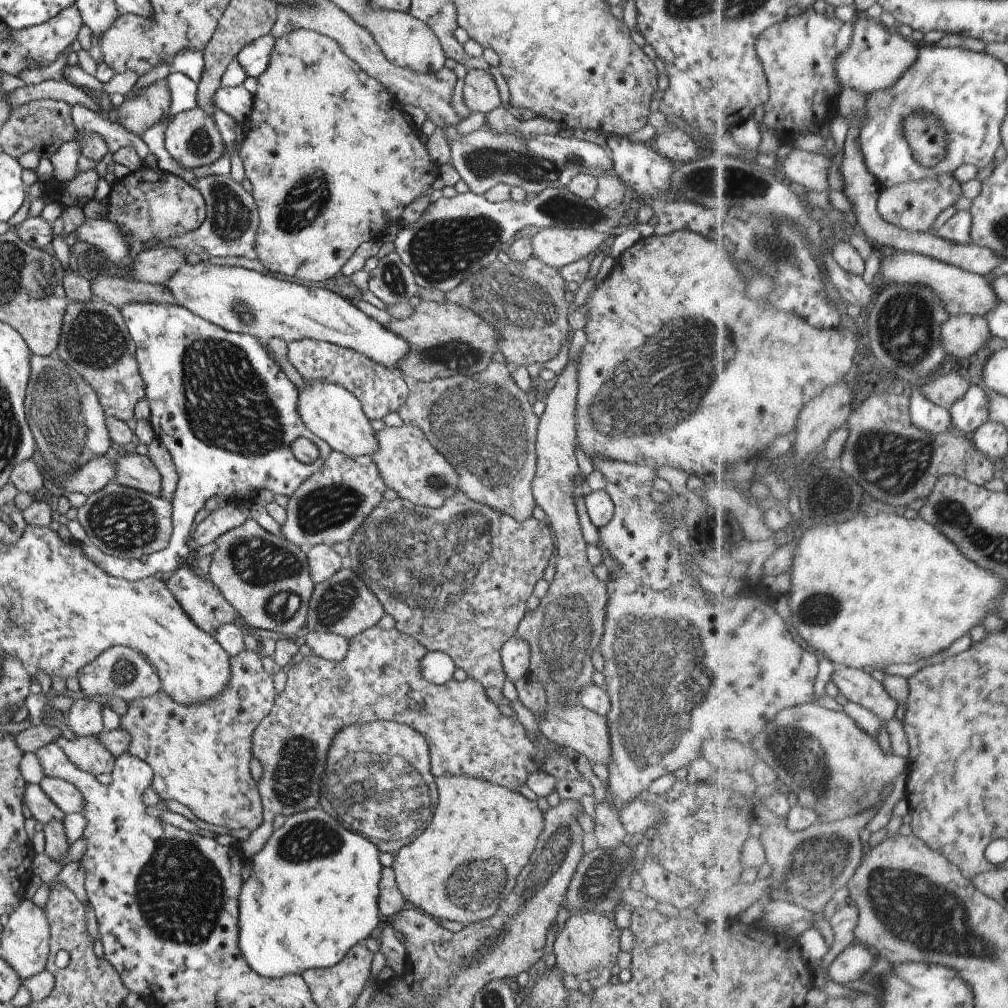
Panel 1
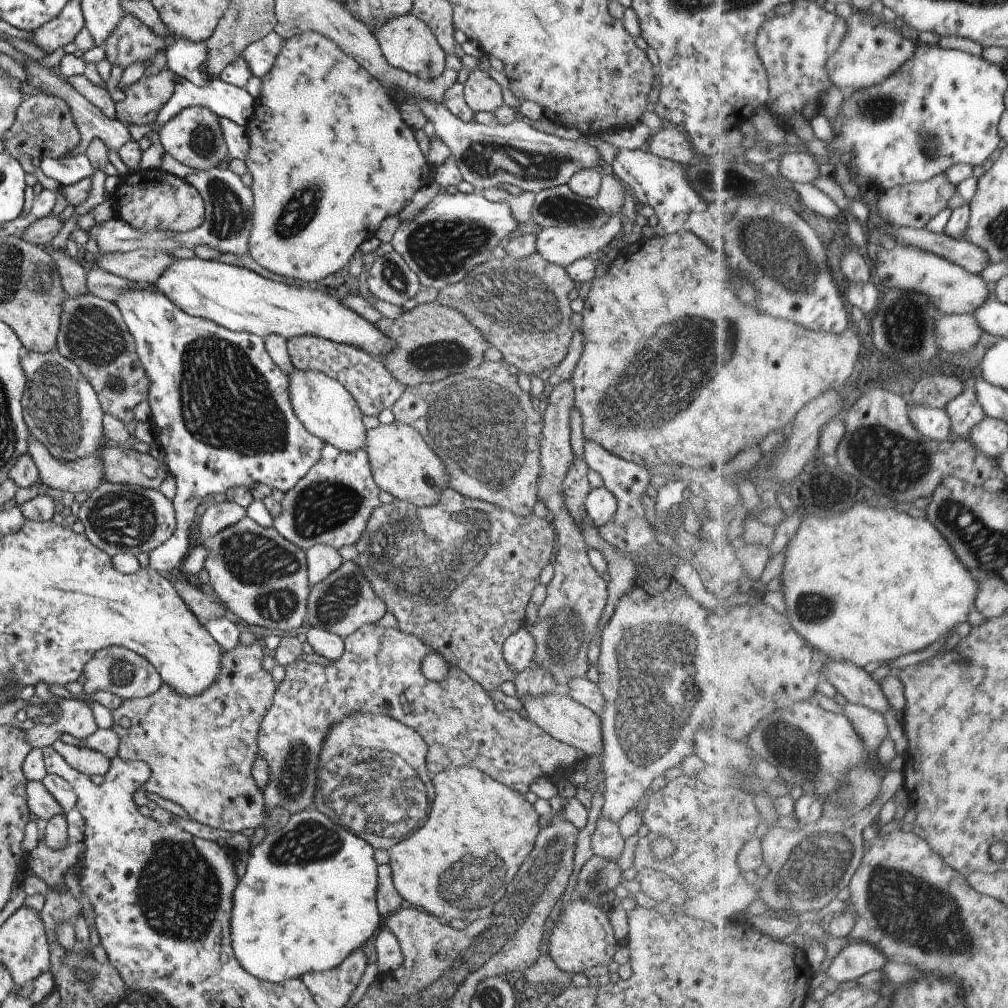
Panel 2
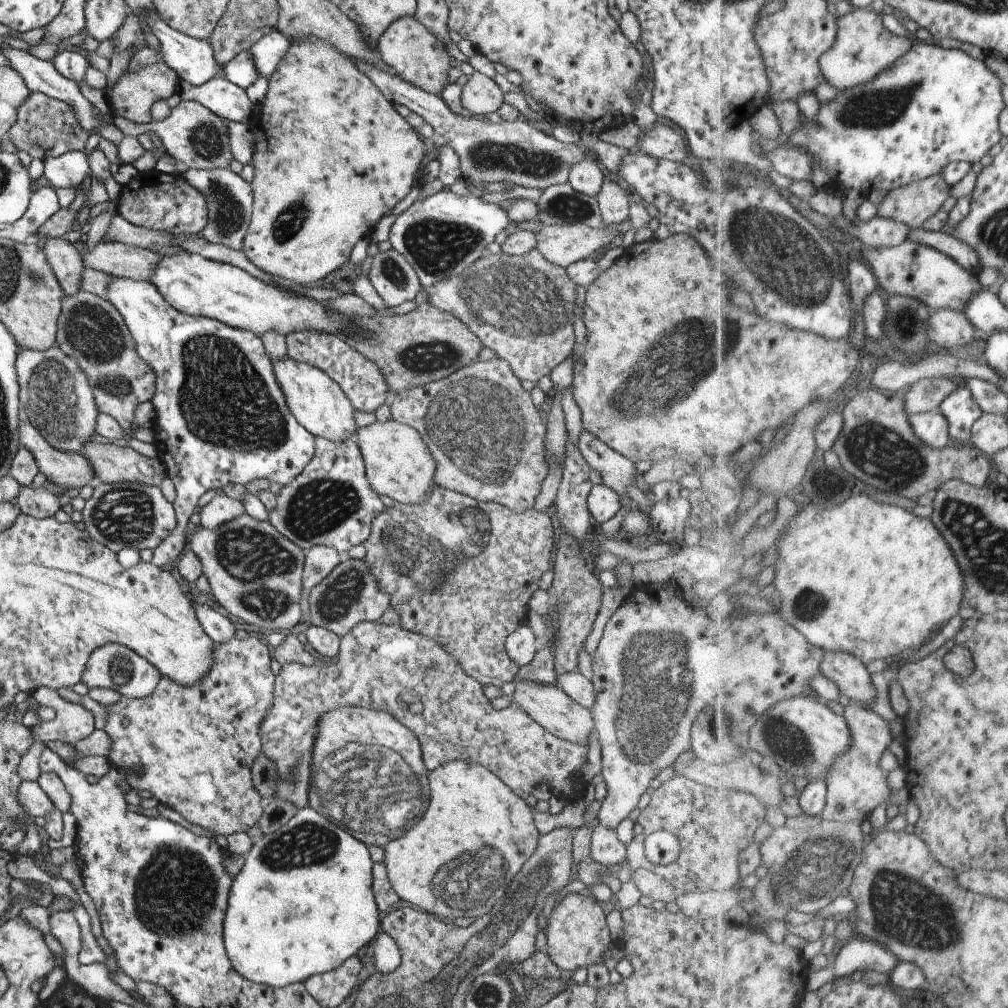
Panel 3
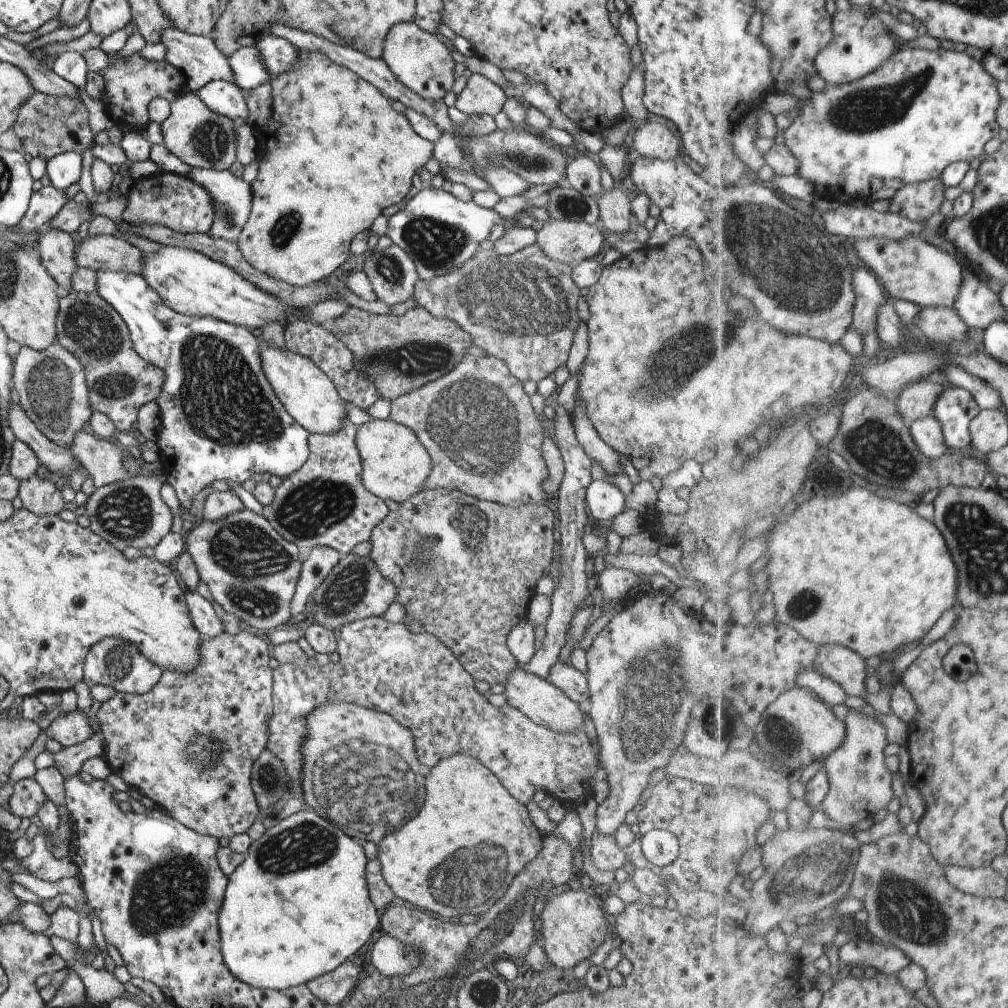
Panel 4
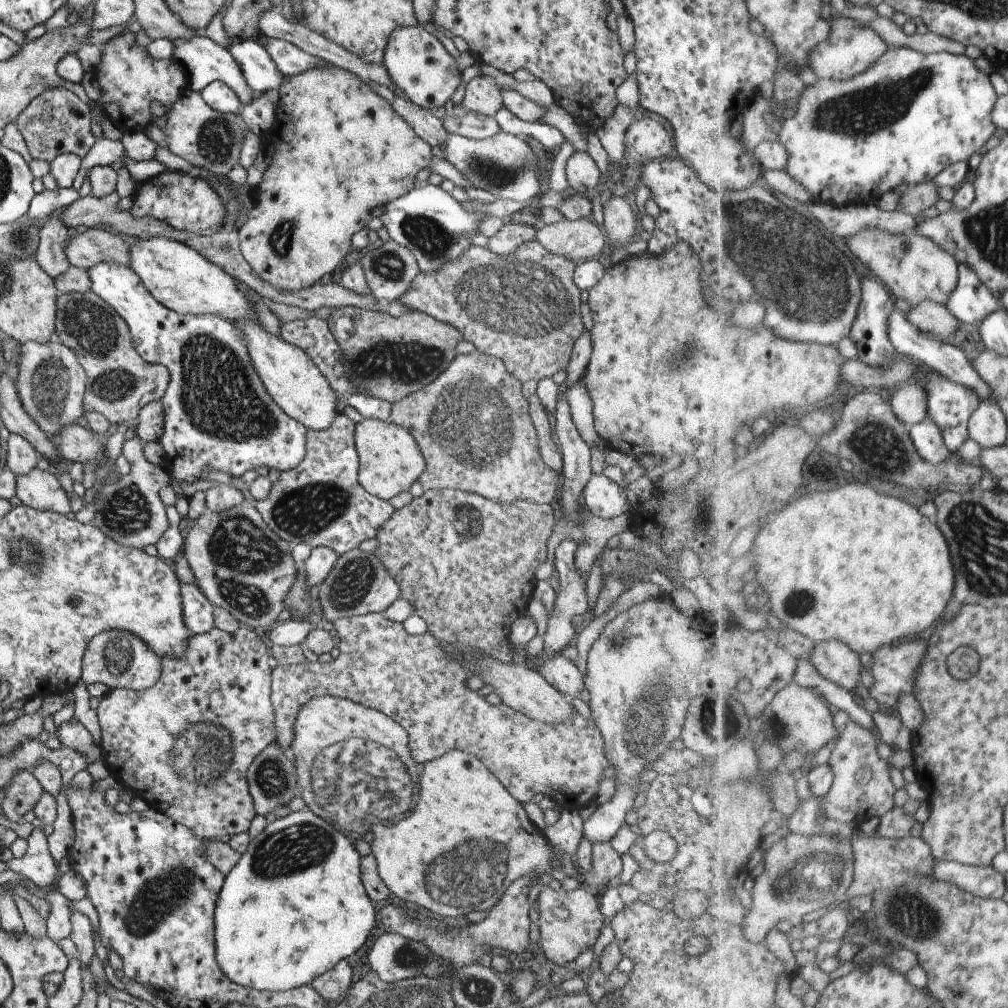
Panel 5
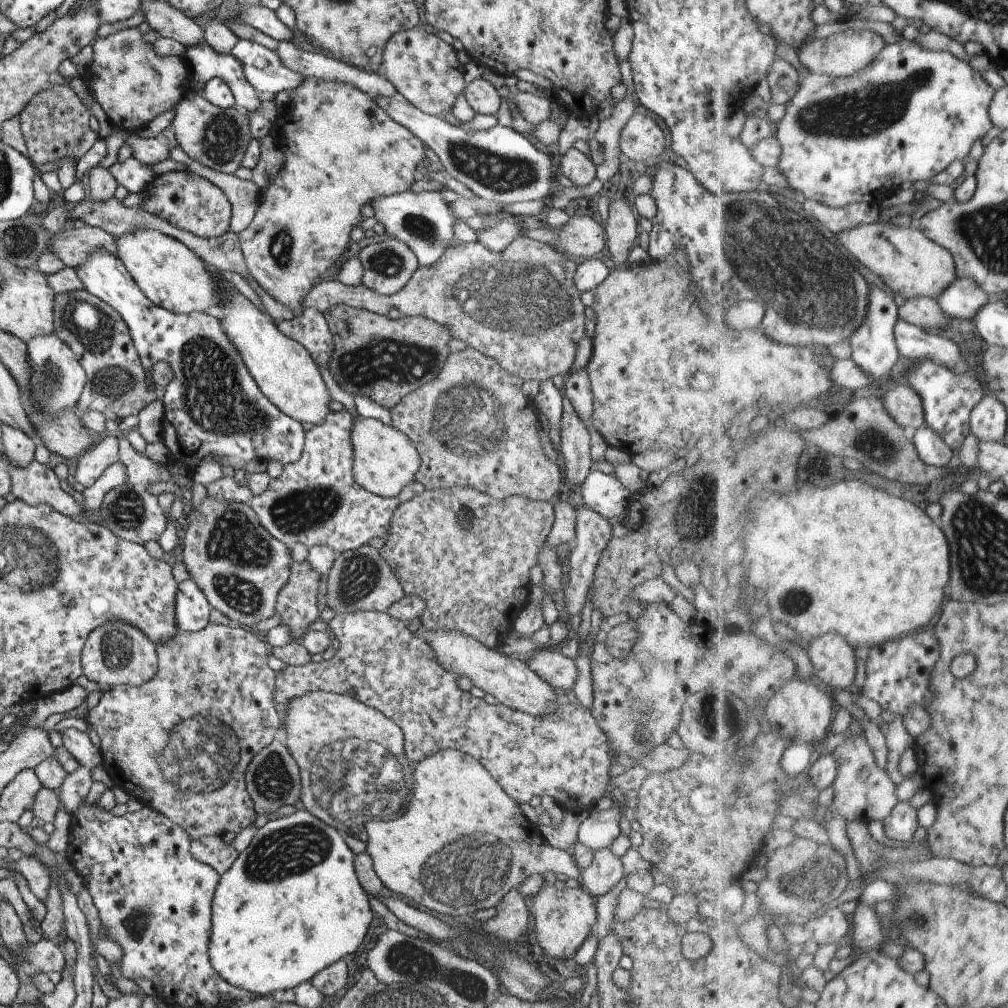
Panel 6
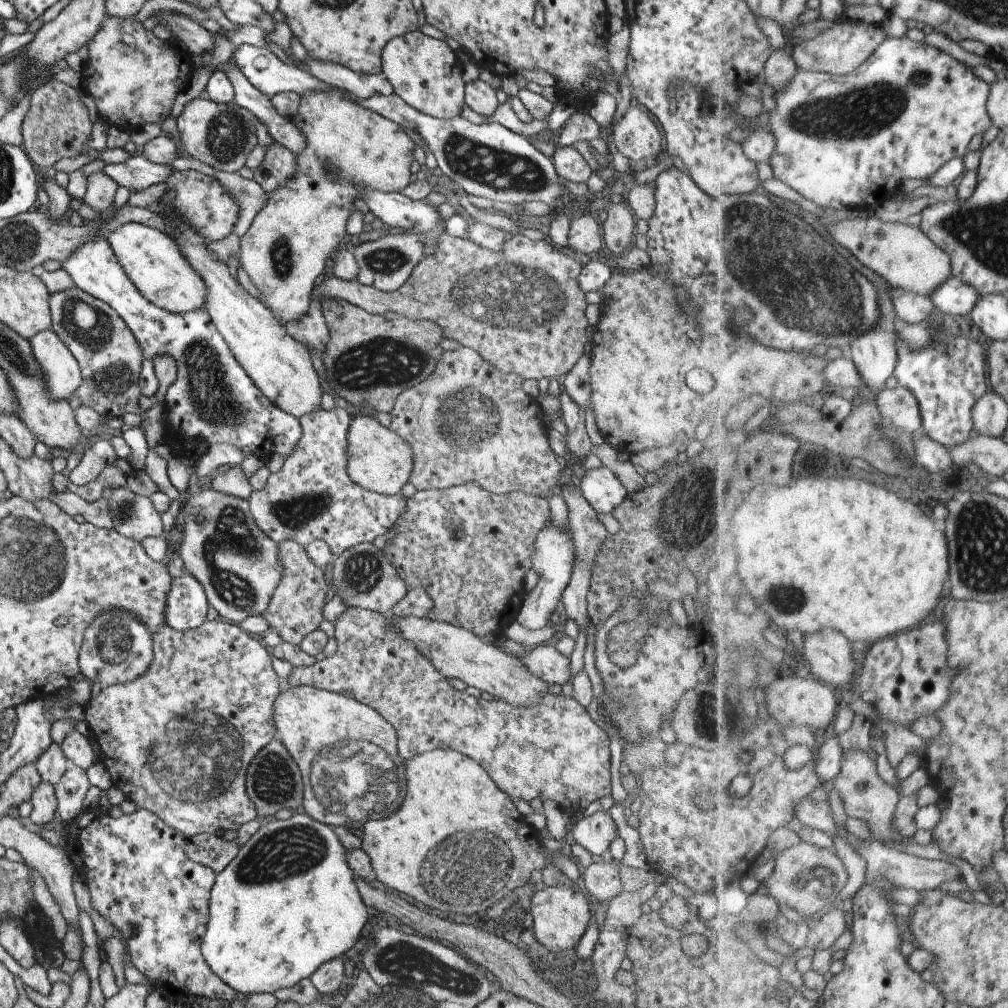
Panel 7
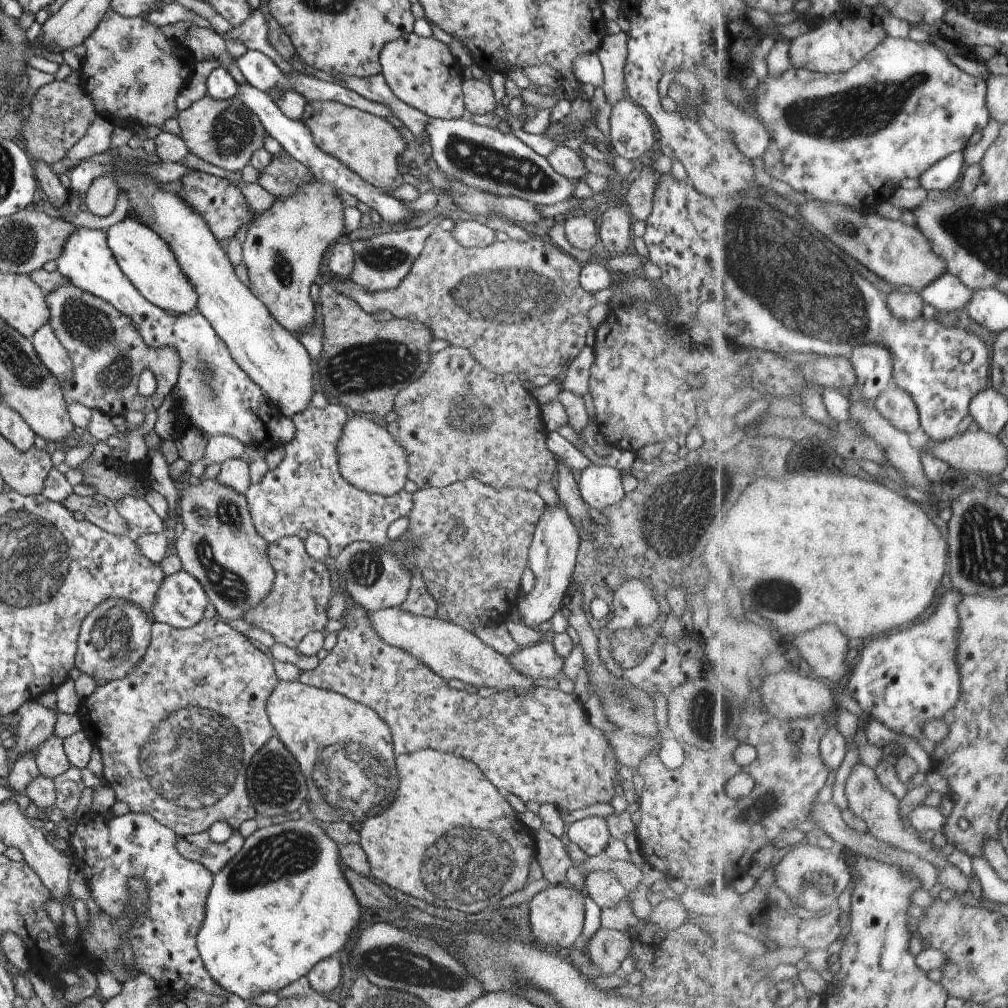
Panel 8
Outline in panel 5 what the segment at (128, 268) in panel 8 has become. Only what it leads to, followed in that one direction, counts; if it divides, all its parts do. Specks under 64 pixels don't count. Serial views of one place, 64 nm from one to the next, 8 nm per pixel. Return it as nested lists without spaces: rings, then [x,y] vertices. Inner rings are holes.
[[[159,236],[139,239],[129,246],[129,268],[137,274],[155,302],[181,315],[215,315],[229,322],[257,319],[257,312],[237,290],[237,280],[219,266],[207,262],[195,250]]]

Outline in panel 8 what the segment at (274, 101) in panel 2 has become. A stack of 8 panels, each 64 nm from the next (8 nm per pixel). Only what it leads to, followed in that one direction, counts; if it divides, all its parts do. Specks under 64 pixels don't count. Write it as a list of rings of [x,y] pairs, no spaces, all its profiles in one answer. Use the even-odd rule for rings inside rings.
[[[306,100],[299,120],[307,126],[313,144],[341,161],[345,168],[357,174],[363,182],[378,189],[395,190],[401,182],[400,170],[402,152],[407,142],[401,138],[397,128],[393,127],[384,118],[371,113],[343,106],[339,102]],[[307,170],[307,174],[311,176],[311,182],[297,188],[293,196],[287,196],[287,198],[275,196],[275,202],[271,206],[267,206],[267,210],[263,210],[261,214],[254,216],[245,233],[244,240],[240,244],[240,263],[245,268],[249,282],[248,289],[255,295],[255,298],[263,303],[269,314],[285,330],[294,334],[313,322],[316,307],[309,295],[309,288],[319,272],[319,264],[321,264],[327,248],[337,242],[345,232],[343,227],[345,205],[341,203],[336,190],[333,190],[331,186],[321,184],[319,180],[315,180],[311,170]]]

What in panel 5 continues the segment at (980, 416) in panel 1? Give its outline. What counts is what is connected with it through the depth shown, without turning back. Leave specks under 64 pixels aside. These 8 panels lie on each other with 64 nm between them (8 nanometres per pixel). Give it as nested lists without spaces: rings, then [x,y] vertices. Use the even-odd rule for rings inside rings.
[[[932,370],[927,372],[922,384],[929,396],[928,417],[941,428],[944,441],[953,454],[956,454],[957,450],[961,448],[961,444],[970,438],[970,418],[982,404],[979,395],[975,390],[961,386],[961,384],[957,384],[950,378],[945,378],[942,374]]]

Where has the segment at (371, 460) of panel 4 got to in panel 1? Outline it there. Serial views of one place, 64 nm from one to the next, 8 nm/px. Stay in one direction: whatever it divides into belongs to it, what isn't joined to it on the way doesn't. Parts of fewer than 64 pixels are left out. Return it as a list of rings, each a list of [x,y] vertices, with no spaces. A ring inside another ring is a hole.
[[[407,424],[399,428],[385,427],[375,431],[373,436],[377,450],[371,454],[371,460],[385,487],[391,488],[399,499],[436,509],[459,490],[455,468],[427,442],[427,438],[423,438],[419,427]]]

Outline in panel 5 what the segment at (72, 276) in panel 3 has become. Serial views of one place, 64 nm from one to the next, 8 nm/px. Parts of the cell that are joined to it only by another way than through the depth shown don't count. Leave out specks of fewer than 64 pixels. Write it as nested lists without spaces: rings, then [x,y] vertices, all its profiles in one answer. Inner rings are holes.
[[[49,216],[39,229],[39,242],[35,251],[37,266],[55,280],[57,276],[65,274],[70,267],[65,258],[65,244],[70,239],[67,227],[59,216]]]

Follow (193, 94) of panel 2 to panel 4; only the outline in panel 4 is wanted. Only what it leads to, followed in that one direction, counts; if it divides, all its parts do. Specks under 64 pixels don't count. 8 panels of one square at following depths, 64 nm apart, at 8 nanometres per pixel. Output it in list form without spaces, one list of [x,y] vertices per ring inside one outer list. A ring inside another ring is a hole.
[[[213,80],[204,84],[196,92],[190,92],[215,114],[229,120],[247,120],[247,104],[245,92],[238,86],[225,80]]]

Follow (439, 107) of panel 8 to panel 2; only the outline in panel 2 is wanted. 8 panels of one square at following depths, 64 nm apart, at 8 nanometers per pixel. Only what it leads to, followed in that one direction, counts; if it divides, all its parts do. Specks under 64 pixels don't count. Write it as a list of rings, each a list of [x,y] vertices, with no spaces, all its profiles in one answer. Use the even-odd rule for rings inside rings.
[[[409,13],[401,16],[389,16],[389,20],[385,24],[381,24],[379,30],[375,30],[374,37],[383,58],[392,67],[403,70],[411,76],[417,76],[421,80],[434,80],[443,73],[445,53],[441,50],[429,27]]]

